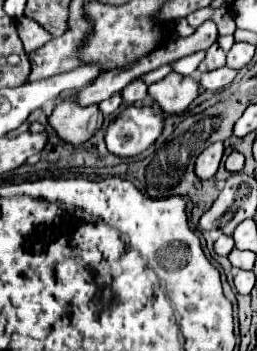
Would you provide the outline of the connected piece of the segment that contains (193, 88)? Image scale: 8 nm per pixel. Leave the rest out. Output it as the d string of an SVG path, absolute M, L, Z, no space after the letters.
M170 72L164 80L150 84L148 94L166 114L180 114L200 94L200 84L192 76Z

